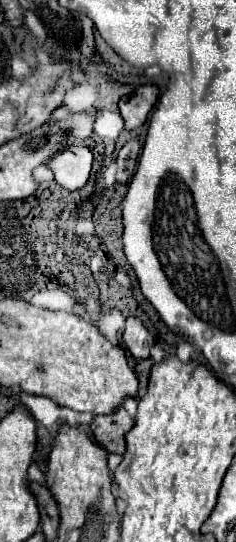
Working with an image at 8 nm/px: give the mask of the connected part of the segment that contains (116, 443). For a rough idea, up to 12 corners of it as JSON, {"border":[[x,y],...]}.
{"border":[[123,407],[97,415],[91,435],[107,451],[123,453],[133,419]]}

